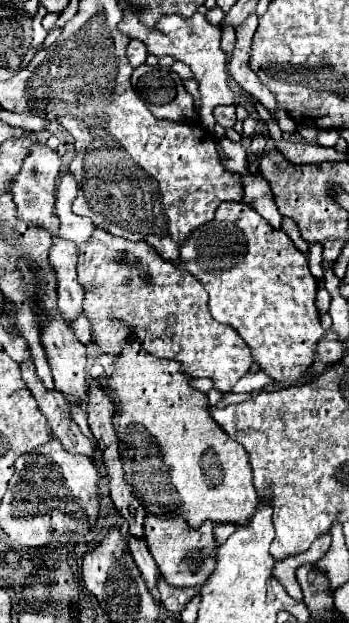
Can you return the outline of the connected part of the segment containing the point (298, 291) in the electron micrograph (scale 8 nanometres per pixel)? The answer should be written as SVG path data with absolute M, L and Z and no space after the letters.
M225 201L217 207L215 219L201 225L183 241L181 267L197 277L209 293L209 311L215 321L231 325L249 345L253 361L277 383L291 385L301 379L315 361L315 347L323 337L319 313L315 307L317 281L309 273L307 255L281 231L273 229L253 207L239 201Z

